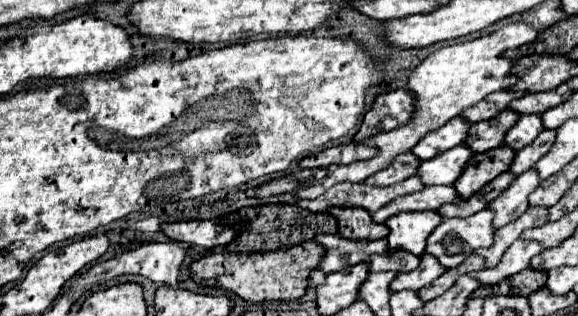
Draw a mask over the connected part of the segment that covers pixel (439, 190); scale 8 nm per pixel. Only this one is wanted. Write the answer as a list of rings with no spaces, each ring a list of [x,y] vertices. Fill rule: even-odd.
[[[434,185],[434,187],[424,187],[418,193],[402,195],[394,201],[390,201],[386,207],[378,209],[372,215],[374,223],[384,223],[388,217],[402,213],[402,211],[436,211],[444,203],[458,203],[460,197],[452,185]]]

